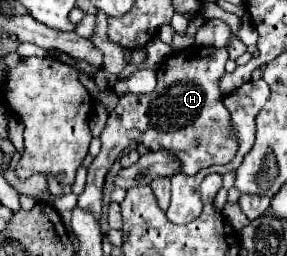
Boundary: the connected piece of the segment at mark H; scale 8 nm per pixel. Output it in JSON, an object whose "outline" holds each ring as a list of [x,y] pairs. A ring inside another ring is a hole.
{"outline":[[[193,46],[181,52],[173,52],[157,68],[157,86],[151,94],[125,94],[119,98],[113,114],[109,116],[105,130],[101,132],[101,152],[89,166],[85,192],[79,196],[77,206],[91,212],[97,222],[101,220],[103,184],[109,168],[131,144],[147,144],[149,150],[171,150],[183,162],[183,174],[197,174],[201,168],[213,164],[227,164],[235,152],[237,142],[227,136],[231,116],[223,106],[219,80],[225,74],[227,48]]]}

